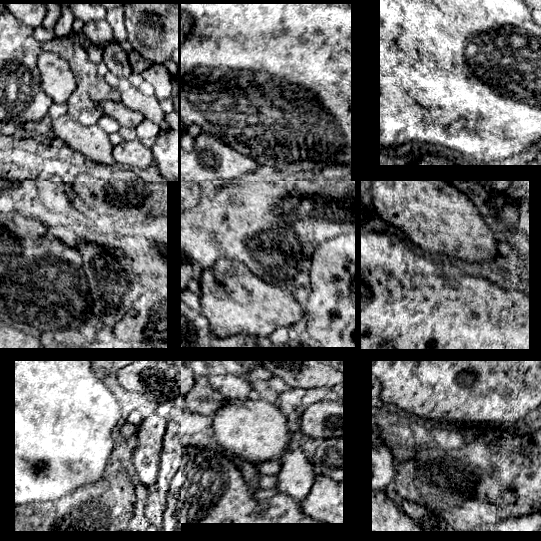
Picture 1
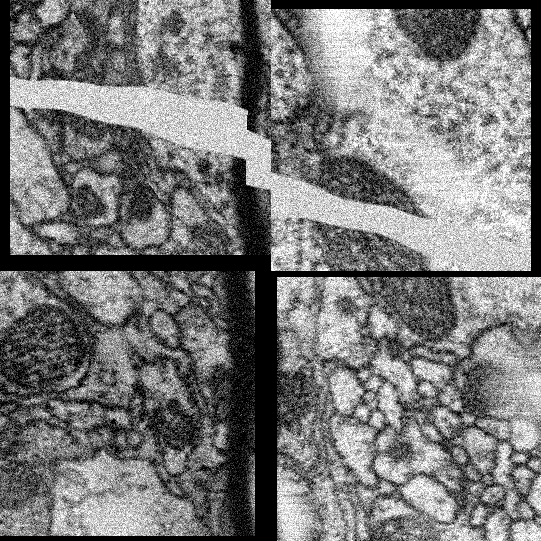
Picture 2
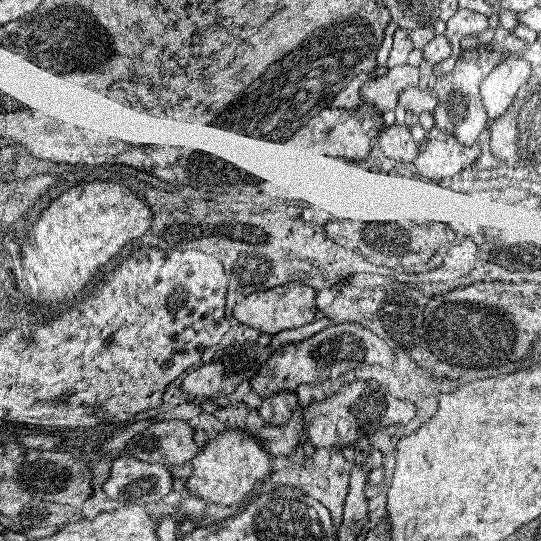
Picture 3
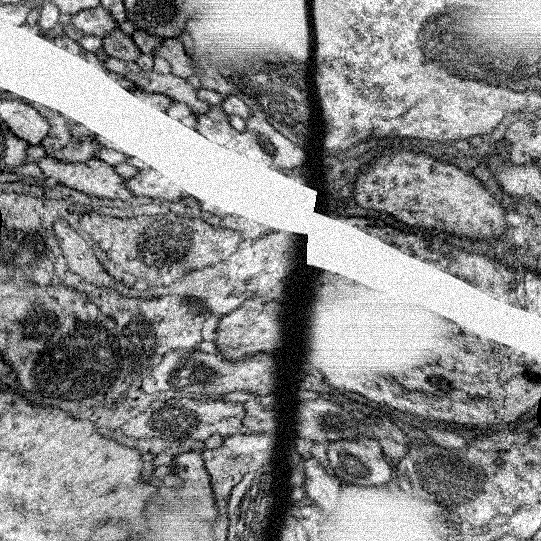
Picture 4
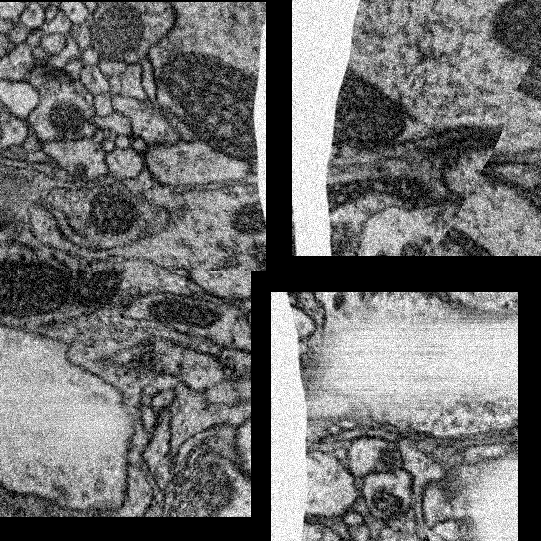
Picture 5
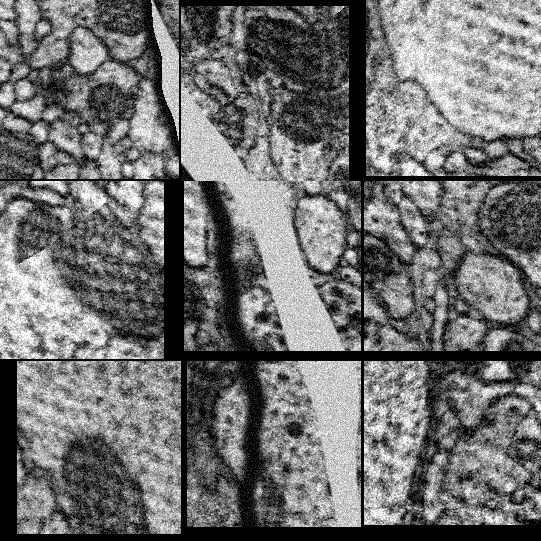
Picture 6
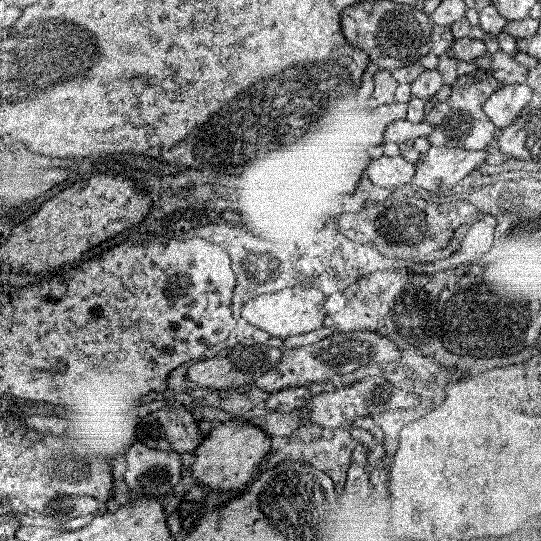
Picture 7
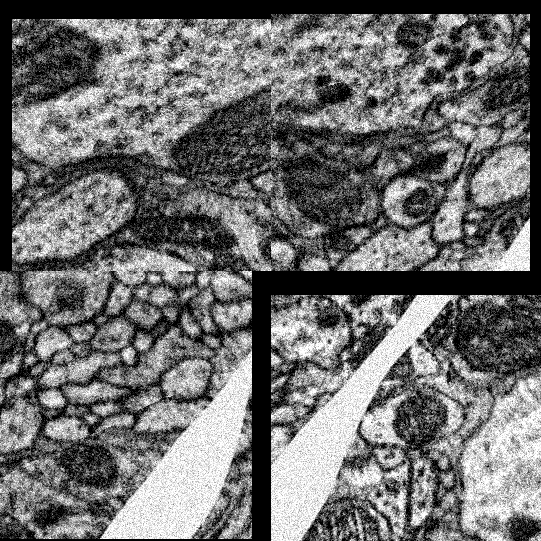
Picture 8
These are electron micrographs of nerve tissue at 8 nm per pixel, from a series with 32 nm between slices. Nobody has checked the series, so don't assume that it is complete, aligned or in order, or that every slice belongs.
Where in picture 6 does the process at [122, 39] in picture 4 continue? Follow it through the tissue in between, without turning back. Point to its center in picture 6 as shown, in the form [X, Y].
[68, 137]

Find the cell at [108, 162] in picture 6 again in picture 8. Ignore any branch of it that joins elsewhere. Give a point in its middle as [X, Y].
[98, 391]

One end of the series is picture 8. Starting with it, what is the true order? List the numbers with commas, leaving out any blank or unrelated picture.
8, 1, 4, 2, 3, 7, 5, 6

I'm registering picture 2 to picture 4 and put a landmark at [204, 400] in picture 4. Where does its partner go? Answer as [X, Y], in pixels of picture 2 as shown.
[191, 392]

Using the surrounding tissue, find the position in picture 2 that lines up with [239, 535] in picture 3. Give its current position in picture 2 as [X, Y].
[30, 296]

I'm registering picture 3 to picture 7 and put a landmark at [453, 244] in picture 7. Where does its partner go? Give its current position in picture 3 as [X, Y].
[436, 262]

